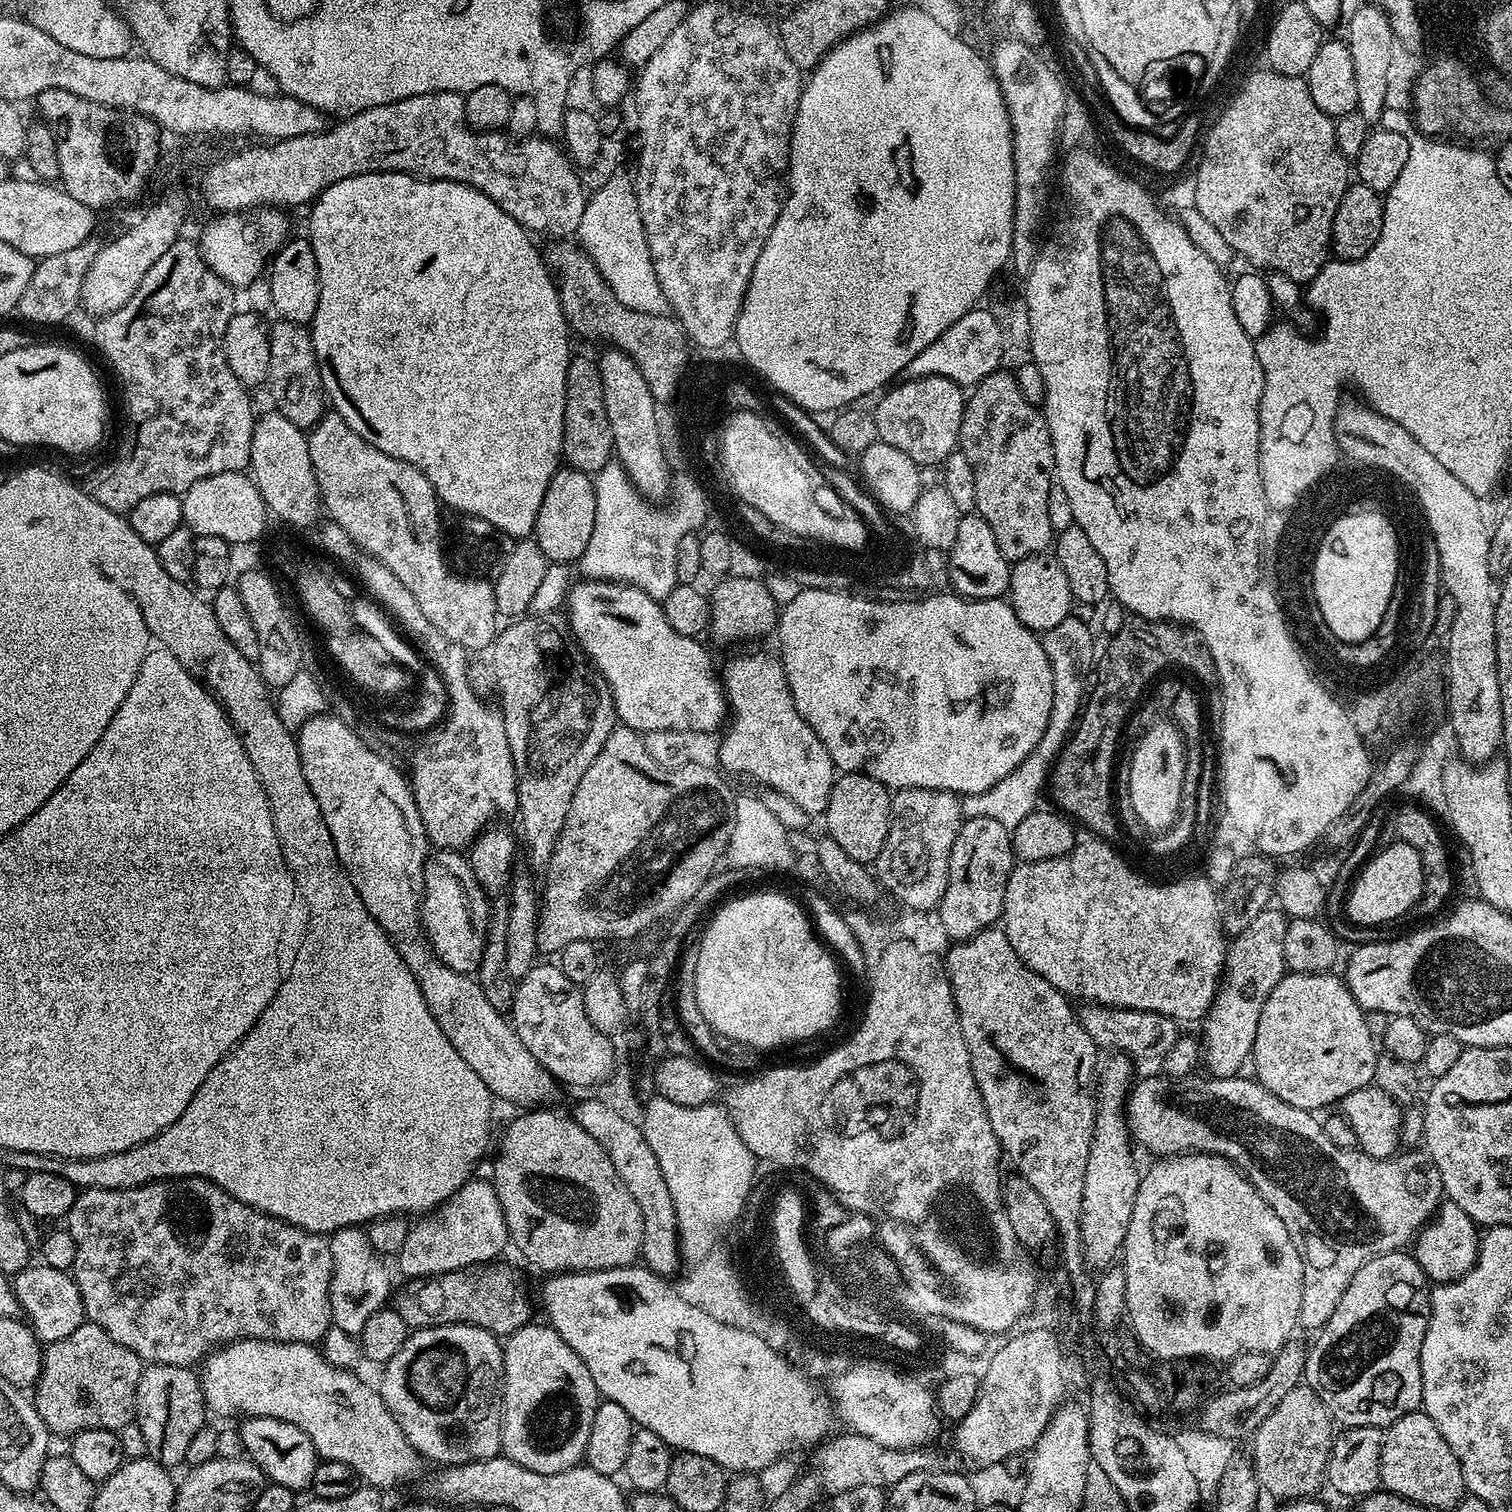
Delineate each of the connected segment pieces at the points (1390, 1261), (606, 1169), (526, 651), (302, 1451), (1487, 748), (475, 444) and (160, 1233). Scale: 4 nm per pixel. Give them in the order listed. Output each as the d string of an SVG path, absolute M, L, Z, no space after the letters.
M1404 1250L1382 1254L1378 1258L1370 1258L1370 1262L1366 1262L1354 1273L1342 1294L1342 1298L1338 1298L1338 1306L1334 1306L1334 1314L1330 1314L1330 1318L1324 1323L1323 1328L1319 1329L1317 1336L1320 1337L1313 1342L1312 1348L1310 1344L1307 1349L1308 1360L1304 1363L1304 1375L1302 1377L1303 1383L1312 1388L1314 1394L1318 1394L1318 1398L1322 1398L1322 1402L1328 1407L1328 1413L1337 1425L1344 1428L1379 1428L1384 1430L1398 1418L1417 1411L1423 1405L1420 1355L1422 1354L1422 1342L1426 1338L1428 1319L1431 1313L1432 1294L1430 1281L1425 1276L1424 1271L1418 1266L1415 1255L1409 1254Z
M524 1110L509 1126L500 1140L500 1153L492 1164L490 1182L498 1194L502 1214L506 1218L511 1247L517 1248L544 1274L561 1272L593 1272L635 1265L641 1259L642 1210L622 1186L622 1178L614 1170L614 1162L582 1130L571 1115L559 1116L556 1110Z
M528 614L505 624L490 645L490 672L500 691L498 711L504 718L506 738L510 738L510 754L514 754L518 817L524 827L528 860L544 870L582 774L590 770L602 742L617 727L616 707L606 678L570 635L563 615Z
M250 1416L239 1425L245 1453L264 1472L271 1483L281 1484L291 1492L300 1494L311 1485L318 1463L316 1447L298 1426L269 1416Z
M1345 403L1337 411L1336 433L1340 435L1340 444L1344 444L1356 460L1384 464L1384 468L1400 472L1400 476L1420 492L1419 500L1428 511L1428 520L1432 520L1432 542L1438 546L1440 582L1457 606L1453 626L1446 637L1448 653L1444 660L1442 656L1442 668L1448 671L1448 724L1460 747L1459 755L1469 764L1485 764L1501 751L1504 735L1494 634L1497 593L1494 580L1492 584L1494 570L1490 566L1490 524L1484 521L1481 497L1462 486L1438 458L1428 456L1424 448L1416 448L1401 424L1380 415L1367 403L1359 403Z
M371 172L370 174L358 174L354 178L342 178L342 182L334 182L320 196L316 197L311 205L312 217L308 220L307 239L312 241L314 258L318 262L318 282L320 283L320 293L318 294L318 310L314 314L310 325L314 350L318 358L320 367L320 382L324 386L327 399L331 407L354 430L354 434L362 434L370 446L382 450L382 454L390 454L410 466L414 466L427 478L430 486L437 494L439 503L452 508L457 508L468 518L485 520L493 524L500 532L513 538L528 538L536 531L536 519L538 518L538 506L542 506L542 498L546 498L546 486L550 486L550 478L554 478L556 469L561 467L562 453L564 450L564 411L566 410L566 370L570 359L568 352L568 336L570 329L566 318L562 314L560 305L560 290L550 271L549 265L540 257L540 252L536 249L536 244L531 235L517 222L506 214L486 194L474 190L465 184L450 182L449 180L425 180L418 176L408 176L404 172Z
M190 1176L187 1180L152 1180L142 1186L126 1190L98 1190L86 1188L77 1191L74 1206L70 1206L66 1217L66 1231L74 1238L74 1266L71 1268L78 1290L82 1294L84 1315L91 1323L102 1326L114 1342L122 1342L126 1350L134 1350L138 1358L148 1364L173 1364L174 1366L196 1366L217 1346L234 1340L277 1340L279 1344L302 1342L316 1344L333 1327L330 1310L330 1278L332 1259L327 1239L319 1232L307 1232L293 1224L282 1222L257 1208L238 1202L226 1190L214 1182Z

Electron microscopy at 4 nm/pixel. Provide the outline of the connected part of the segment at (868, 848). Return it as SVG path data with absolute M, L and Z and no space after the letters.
M846 772L837 775L830 790L830 802L822 814L822 821L828 827L827 835L850 858L859 864L871 865L878 858L886 842L892 817L892 792L882 782L870 778L864 772Z

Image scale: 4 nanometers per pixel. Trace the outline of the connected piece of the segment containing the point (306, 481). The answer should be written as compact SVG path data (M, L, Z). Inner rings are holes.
M275 410L259 413L250 438L250 462L252 481L262 494L269 513L296 528L315 525L322 516L320 491L310 462L310 446L305 429L294 426L290 418ZM316 520L316 521L315 521Z

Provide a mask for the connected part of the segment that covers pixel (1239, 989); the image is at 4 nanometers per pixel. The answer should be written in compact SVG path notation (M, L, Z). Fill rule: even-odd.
M1269 906L1242 930L1229 945L1228 957L1224 960L1224 974L1220 991L1212 1003L1208 1013L1203 1018L1204 1036L1202 1035L1202 1064L1209 1077L1235 1076L1241 1071L1243 1064L1249 1063L1254 1046L1254 1034L1258 1034L1258 1018L1262 1018L1262 1006L1266 1006L1266 998L1270 998L1270 990L1278 986L1278 982L1286 974L1282 942L1286 942L1286 926L1289 917L1285 916L1279 907Z

